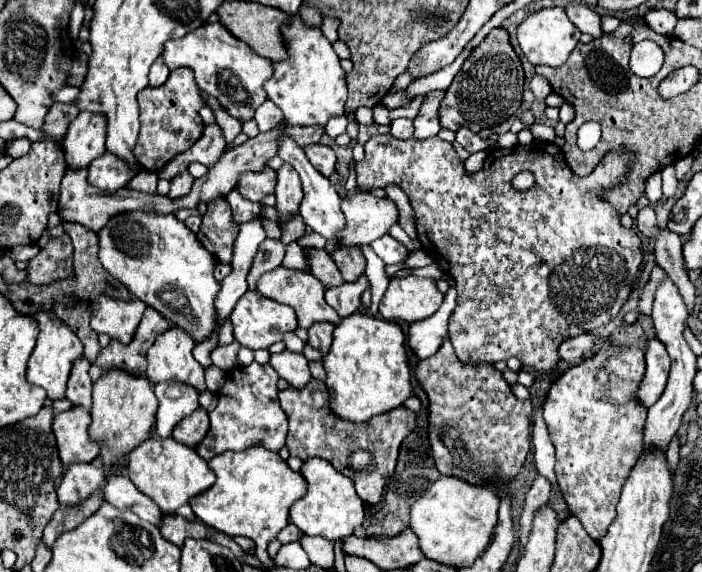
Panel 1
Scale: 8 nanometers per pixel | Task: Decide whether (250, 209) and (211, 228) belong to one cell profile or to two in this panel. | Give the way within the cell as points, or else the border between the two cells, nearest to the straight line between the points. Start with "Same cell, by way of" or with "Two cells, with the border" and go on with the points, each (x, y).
Two cells, with the border (225, 197), (225, 199), (230, 203), (230, 206), (232, 207), (233, 219), (237, 223), (240, 223)

